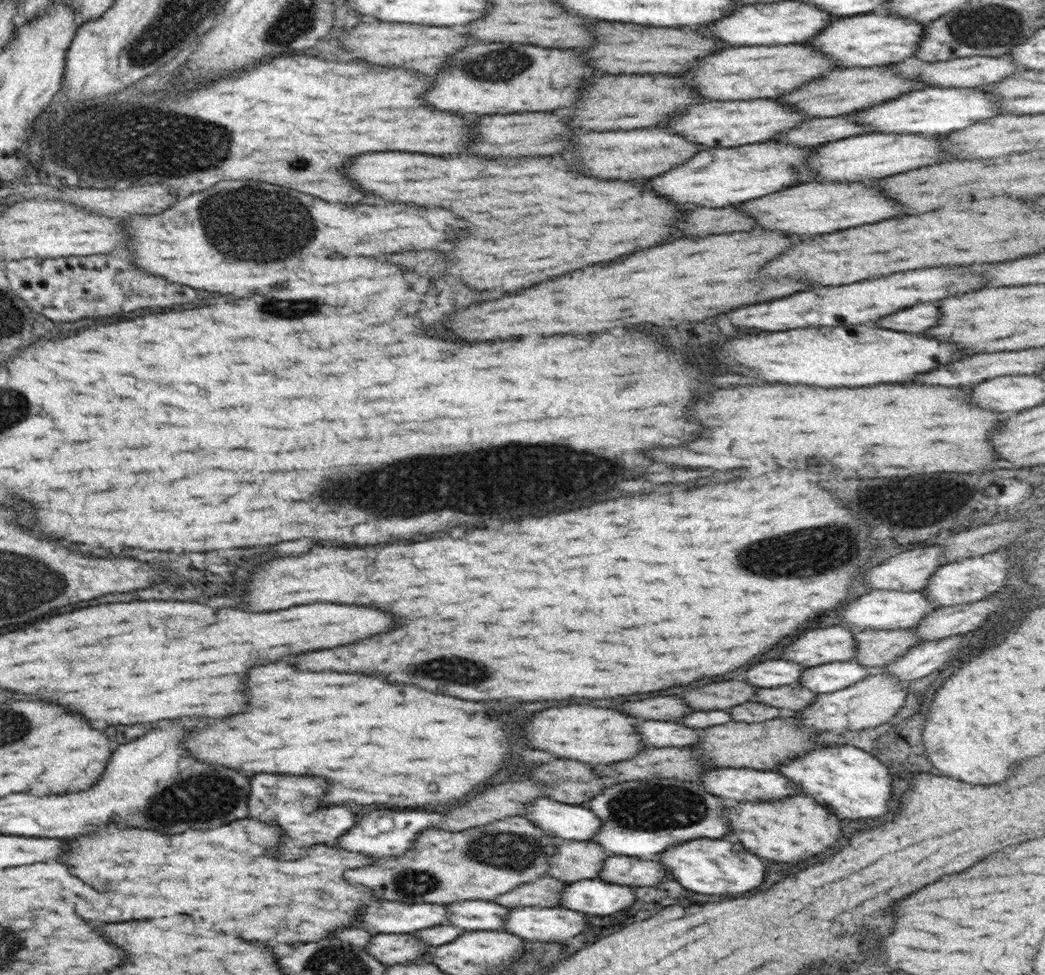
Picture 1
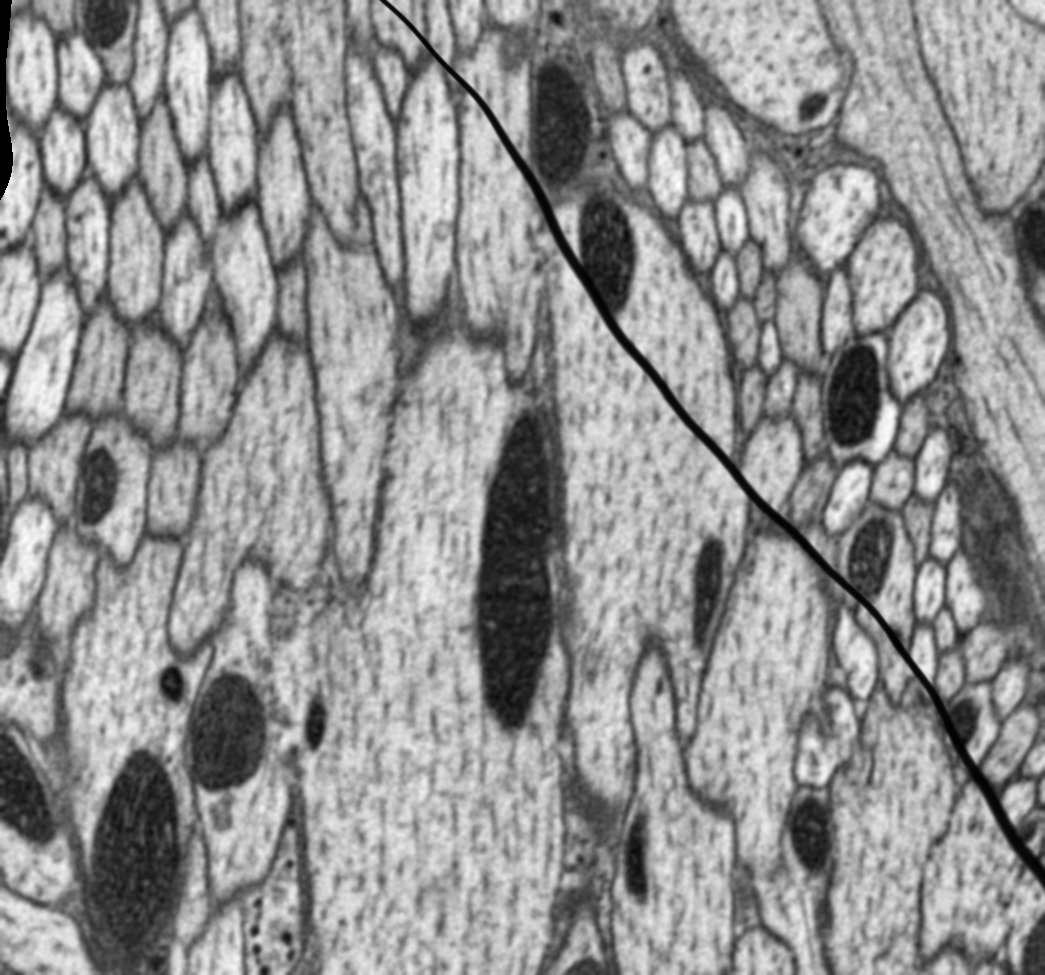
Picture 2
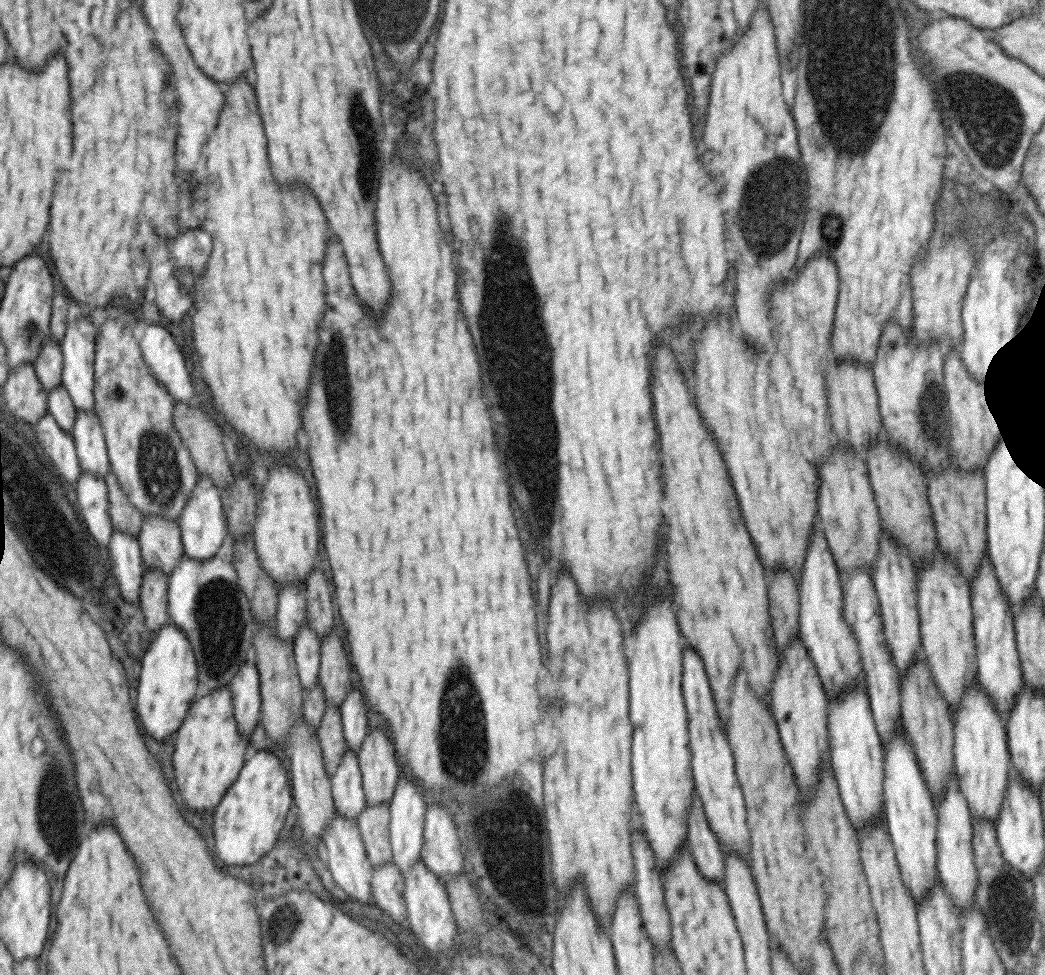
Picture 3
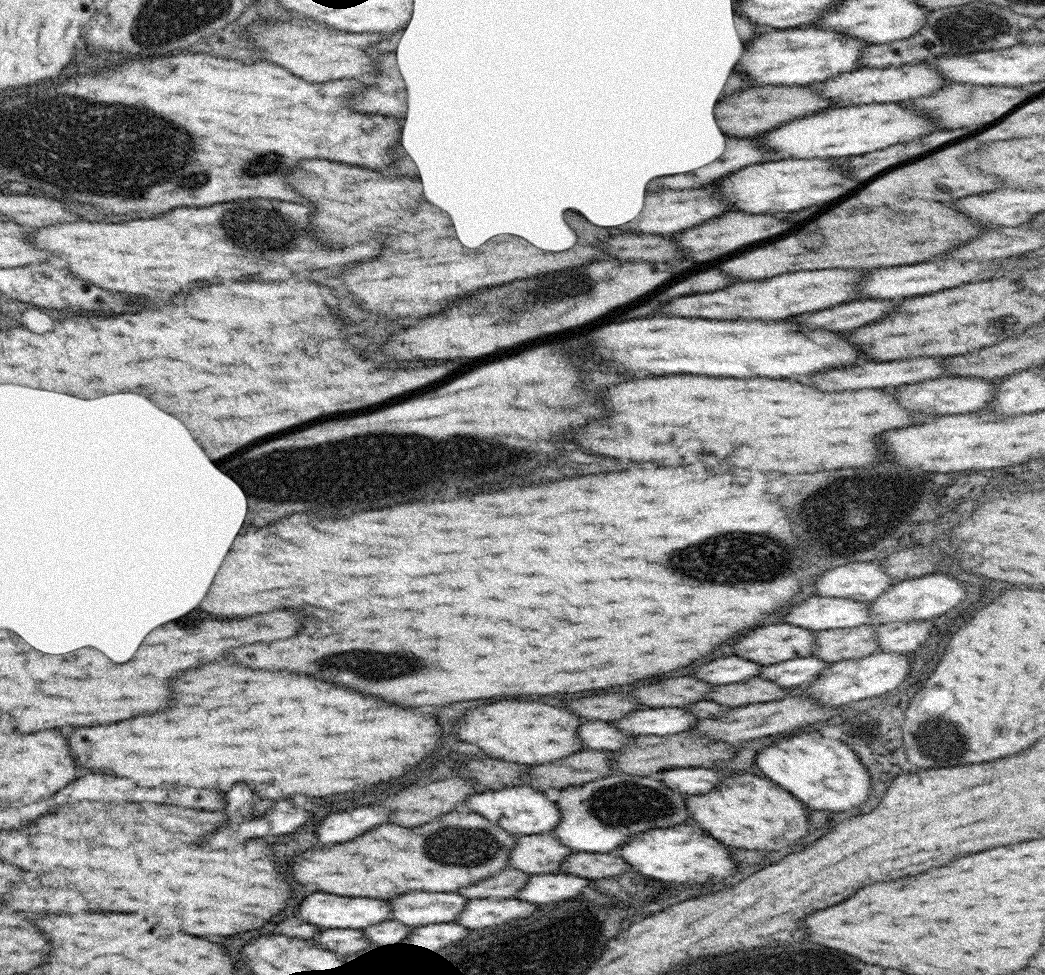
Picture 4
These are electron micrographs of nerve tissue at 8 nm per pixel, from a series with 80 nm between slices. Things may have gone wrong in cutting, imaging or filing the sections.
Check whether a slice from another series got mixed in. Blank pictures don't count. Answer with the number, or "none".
none

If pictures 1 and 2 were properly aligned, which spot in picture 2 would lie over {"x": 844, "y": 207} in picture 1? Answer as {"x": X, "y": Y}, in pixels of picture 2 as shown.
{"x": 277, "y": 134}

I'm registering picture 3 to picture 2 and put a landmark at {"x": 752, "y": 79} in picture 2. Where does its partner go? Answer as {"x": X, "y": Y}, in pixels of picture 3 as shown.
{"x": 339, "y": 946}

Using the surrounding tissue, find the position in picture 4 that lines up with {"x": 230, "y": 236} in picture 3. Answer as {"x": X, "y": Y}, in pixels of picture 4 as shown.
{"x": 242, "y": 757}

